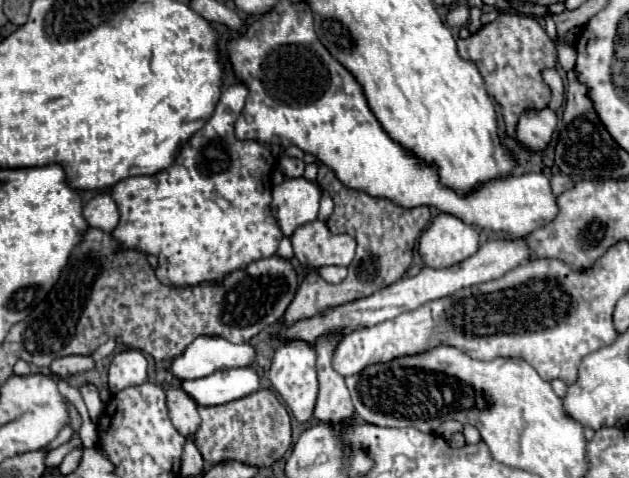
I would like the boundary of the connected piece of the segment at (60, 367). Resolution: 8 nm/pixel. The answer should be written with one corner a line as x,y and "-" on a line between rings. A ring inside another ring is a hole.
63,356
53,360
51,372
59,378
69,378
77,372
87,372
95,368
95,360
91,356

